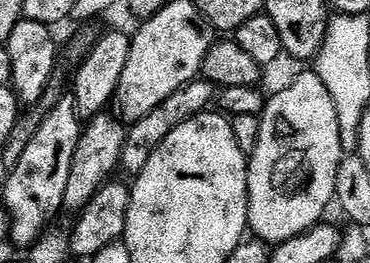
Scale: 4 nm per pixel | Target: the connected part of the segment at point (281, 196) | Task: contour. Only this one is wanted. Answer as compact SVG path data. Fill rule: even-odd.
M306 71L287 91L270 96L260 115L261 130L255 151L249 157L249 229L262 242L280 243L306 233L322 220L325 208L335 201L337 172L343 160L341 127L337 107L316 72Z

